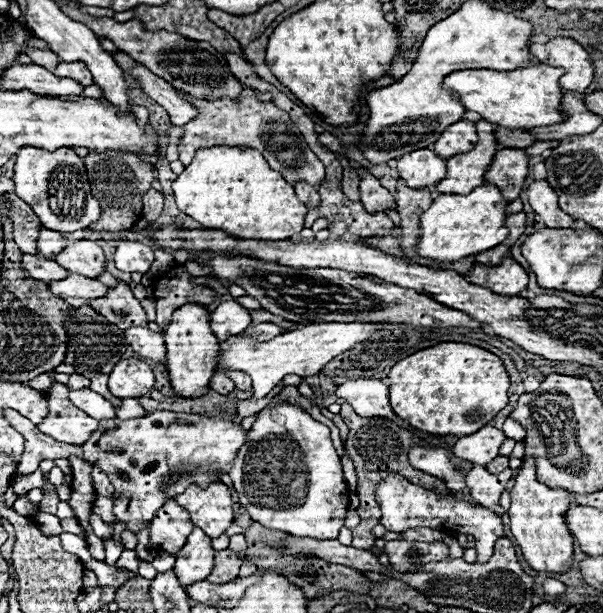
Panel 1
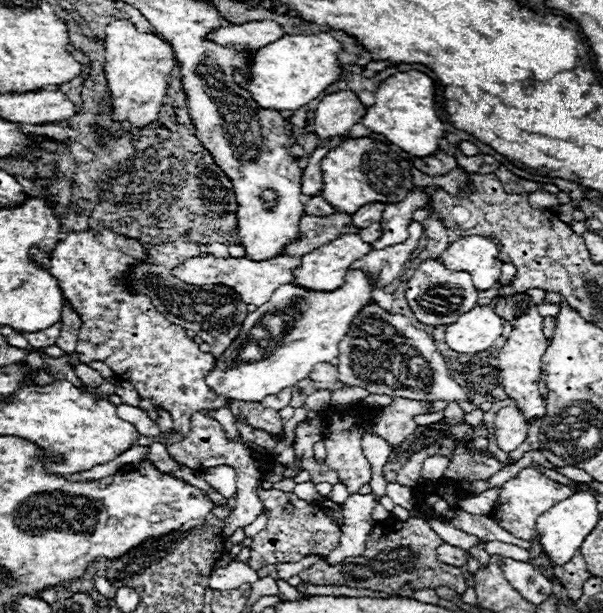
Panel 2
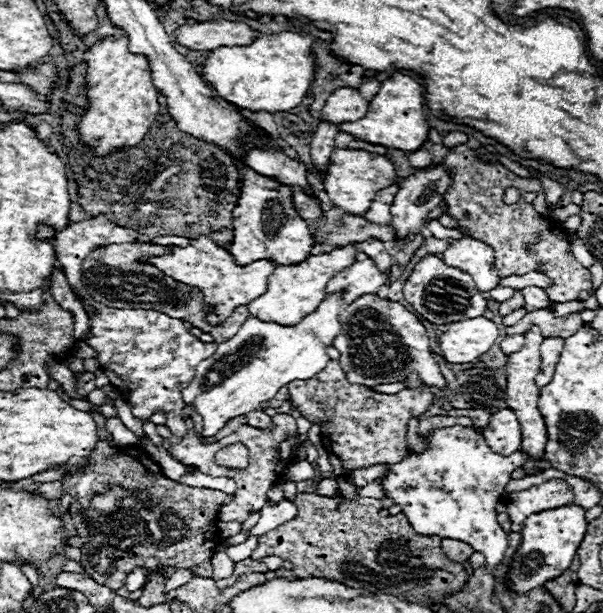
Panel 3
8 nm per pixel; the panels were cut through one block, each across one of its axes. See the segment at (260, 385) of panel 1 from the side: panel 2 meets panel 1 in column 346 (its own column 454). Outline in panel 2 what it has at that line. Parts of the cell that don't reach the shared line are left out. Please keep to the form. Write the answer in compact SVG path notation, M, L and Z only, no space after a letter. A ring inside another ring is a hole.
M476 304L448 326L446 344L454 352L482 352L488 350L498 336L502 336L502 330L502 318L490 306Z

